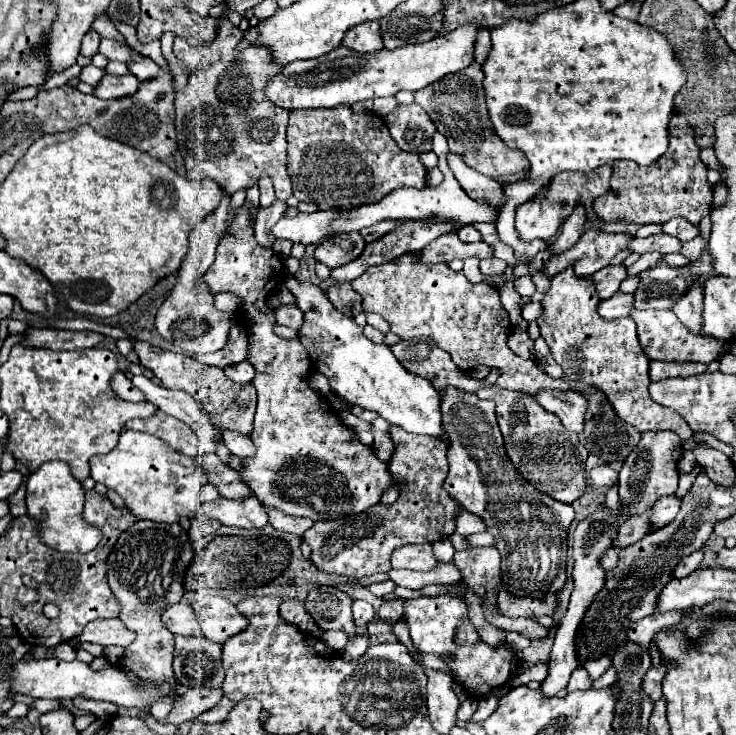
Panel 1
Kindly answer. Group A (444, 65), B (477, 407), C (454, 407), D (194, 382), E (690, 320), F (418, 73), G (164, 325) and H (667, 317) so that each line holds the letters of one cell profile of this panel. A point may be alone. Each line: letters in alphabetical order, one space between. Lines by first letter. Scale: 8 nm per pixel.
A F
B C
D
E
G
H

